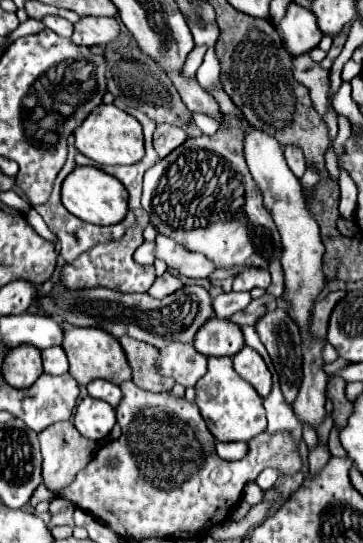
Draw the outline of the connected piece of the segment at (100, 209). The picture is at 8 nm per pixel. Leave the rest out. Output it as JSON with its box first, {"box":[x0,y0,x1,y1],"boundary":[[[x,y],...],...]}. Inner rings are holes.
{"box":[62,167,128,225],"boundary":[[[76,167],[62,183],[62,203],[72,215],[92,225],[114,225],[128,213],[128,193],[124,185],[98,167]]]}

